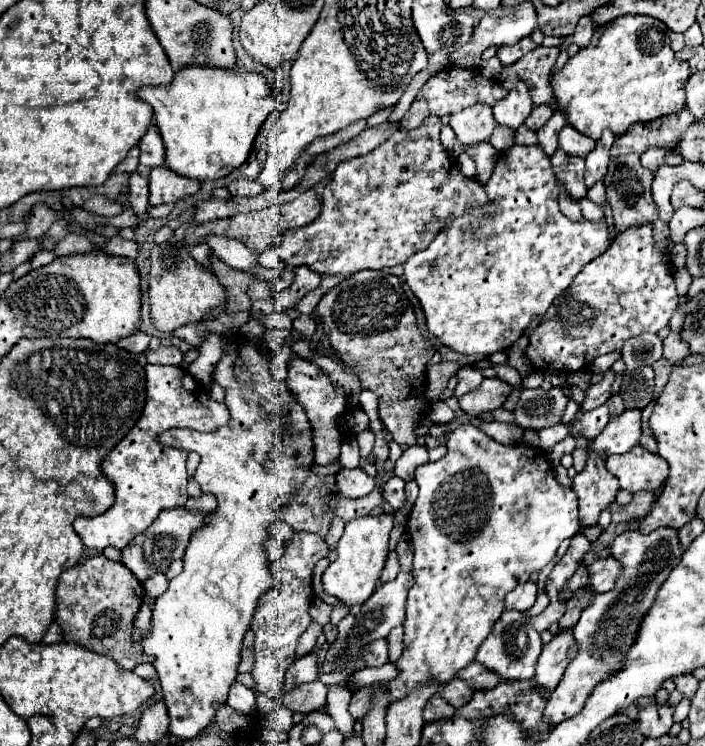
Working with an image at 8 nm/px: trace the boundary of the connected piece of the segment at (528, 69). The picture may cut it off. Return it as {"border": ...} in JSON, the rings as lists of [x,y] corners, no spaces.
{"border":[[[536,46],[528,54],[524,54],[520,60],[516,60],[510,66],[504,66],[502,70],[502,86],[514,88],[518,80],[524,80],[530,88],[530,96],[534,104],[548,104],[552,100],[552,88],[550,88],[550,70],[560,54],[558,46]]]}

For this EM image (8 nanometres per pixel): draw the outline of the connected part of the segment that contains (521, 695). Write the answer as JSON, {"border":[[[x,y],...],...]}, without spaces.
{"border":[[[502,680],[494,690],[476,690],[472,700],[460,708],[456,708],[456,716],[464,716],[466,720],[480,722],[484,714],[496,714],[496,710],[508,710],[512,706],[512,714],[520,718],[524,730],[536,730],[542,722],[546,700],[536,694],[534,682],[508,682]]]}

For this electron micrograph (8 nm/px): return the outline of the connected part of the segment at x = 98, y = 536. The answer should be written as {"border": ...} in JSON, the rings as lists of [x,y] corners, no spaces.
{"border":[[[148,364],[146,378],[146,406],[140,422],[136,422],[136,426],[124,436],[120,444],[114,446],[112,452],[108,452],[108,458],[104,460],[104,474],[116,486],[114,506],[100,516],[78,516],[74,520],[74,530],[82,538],[84,546],[98,552],[108,546],[122,550],[134,536],[142,534],[162,510],[180,508],[188,500],[188,452],[166,448],[156,442],[156,436],[170,428],[210,432],[218,430],[230,420],[228,406],[224,402],[212,400],[206,388],[180,366]]]}

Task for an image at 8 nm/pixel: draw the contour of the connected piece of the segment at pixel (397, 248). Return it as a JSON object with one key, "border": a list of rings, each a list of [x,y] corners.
{"border":[[[430,114],[418,128],[396,130],[382,146],[374,148],[366,156],[356,156],[348,162],[338,164],[332,178],[324,186],[322,210],[318,218],[308,226],[286,230],[282,241],[274,245],[276,252],[280,252],[280,260],[290,266],[306,264],[320,274],[344,276],[350,276],[364,268],[392,268],[396,264],[404,264],[408,256],[424,250],[444,228],[444,220],[448,220],[452,214],[460,214],[460,210],[466,210],[468,206],[488,202],[488,196],[478,180],[450,178],[452,160],[440,144],[440,128],[440,118]]]}

